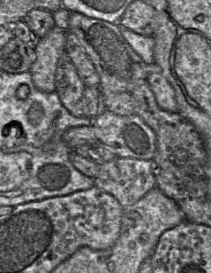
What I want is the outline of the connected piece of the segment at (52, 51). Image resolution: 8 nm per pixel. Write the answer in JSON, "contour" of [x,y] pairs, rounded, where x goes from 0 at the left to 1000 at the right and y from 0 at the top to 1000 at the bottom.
{"contour":[[[246,103],[166,172],[166,223],[142,249],[161,311],[190,333],[265,330],[261,275],[284,209],[308,194],[318,110]]]}

